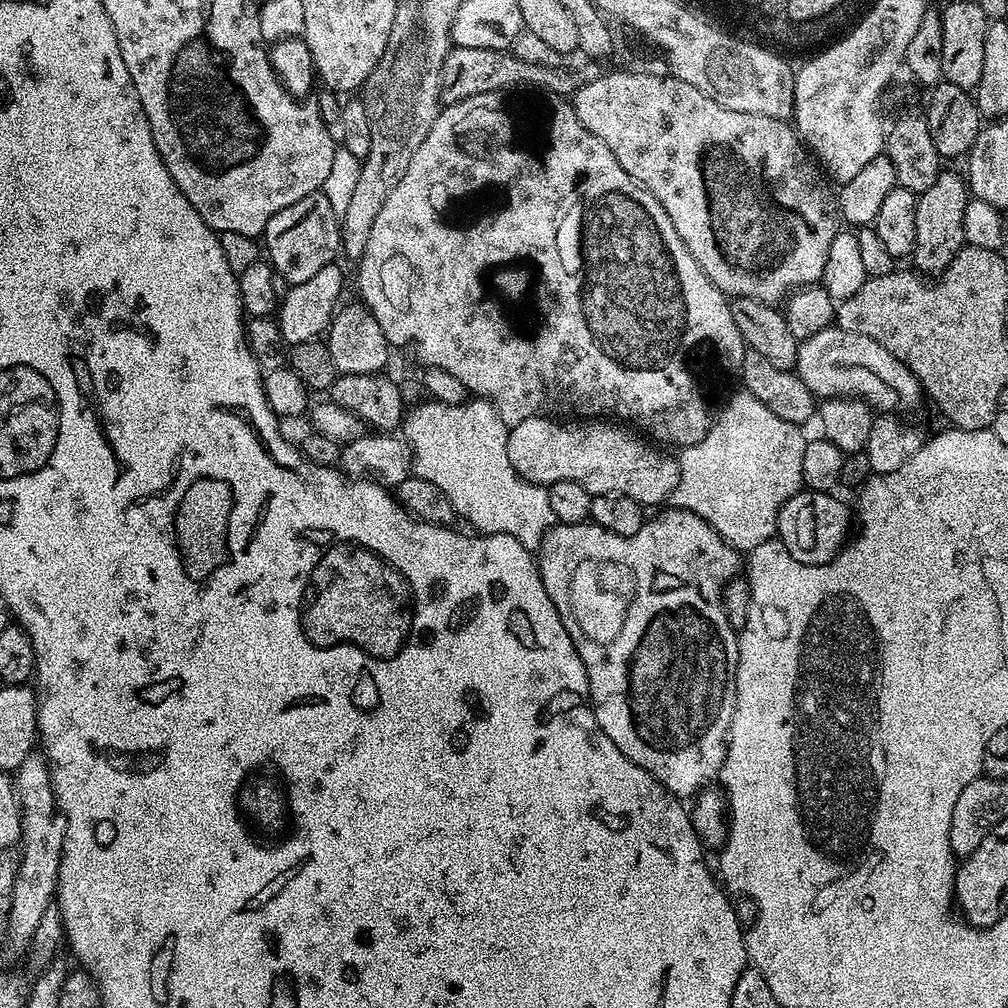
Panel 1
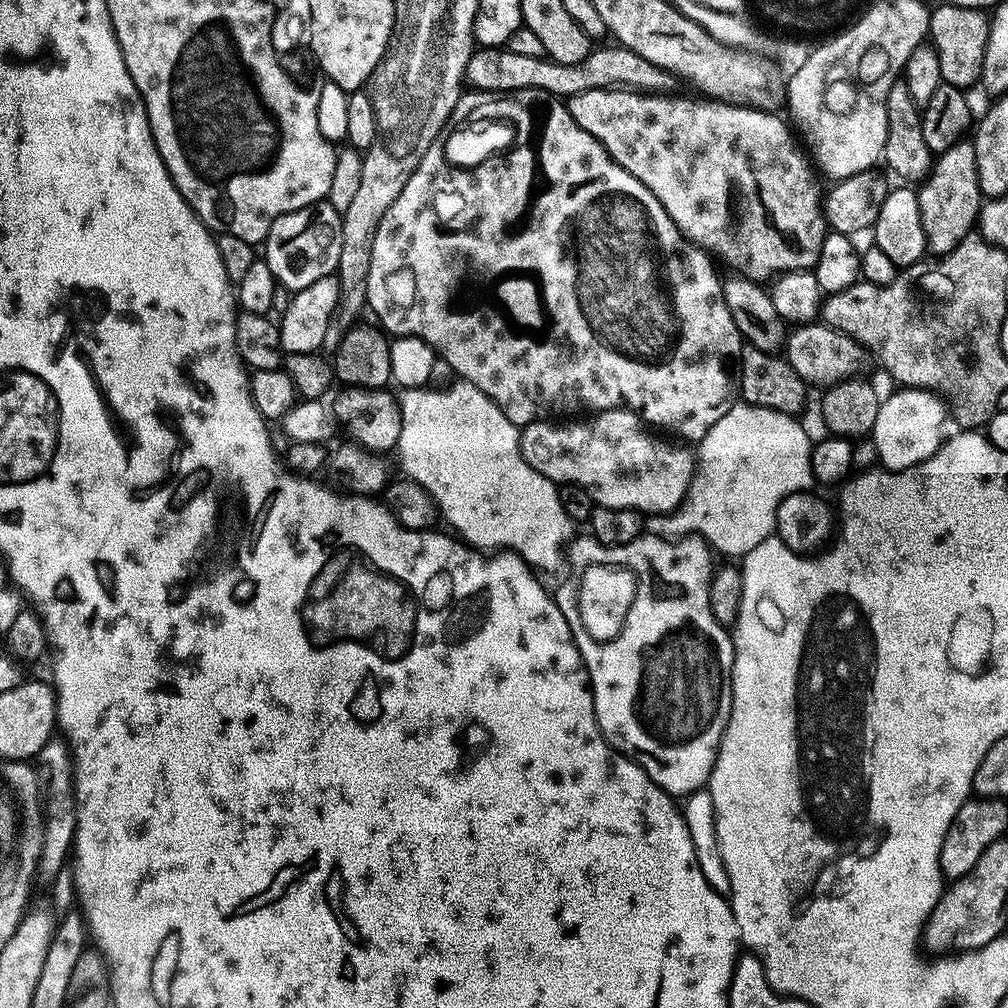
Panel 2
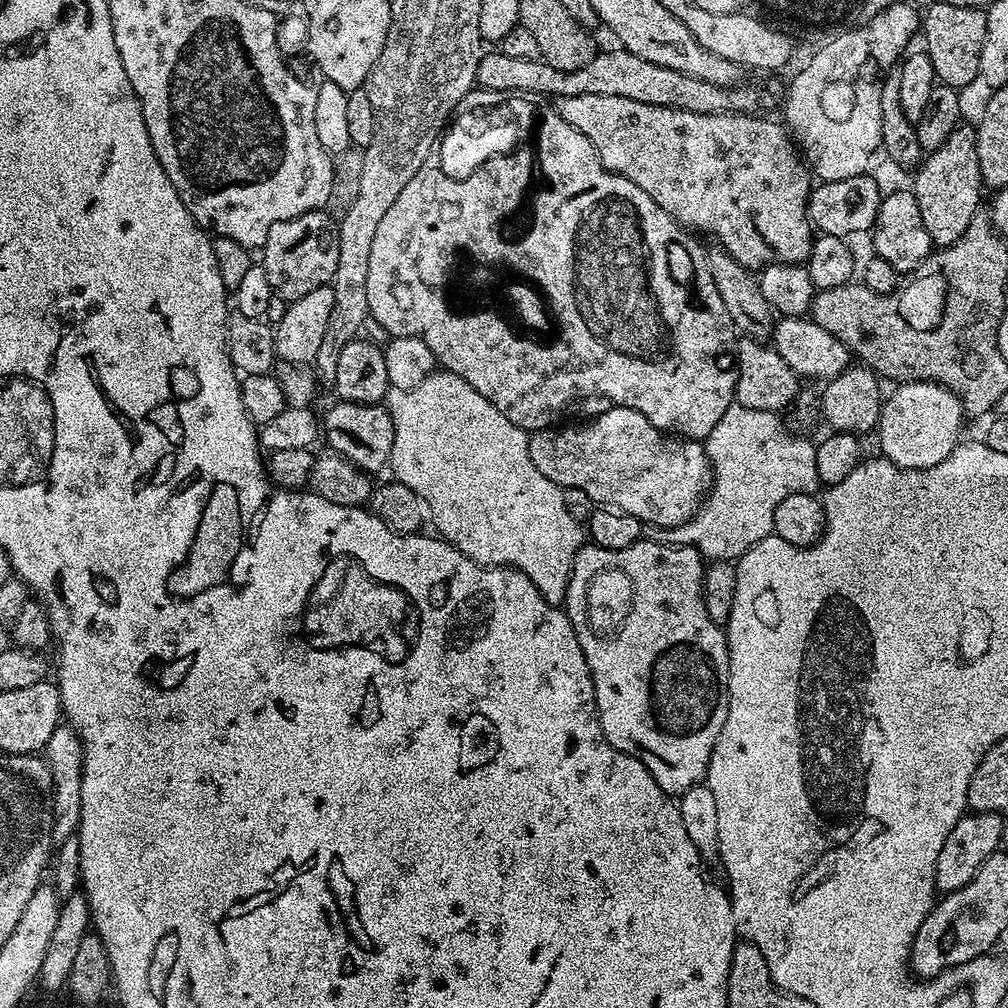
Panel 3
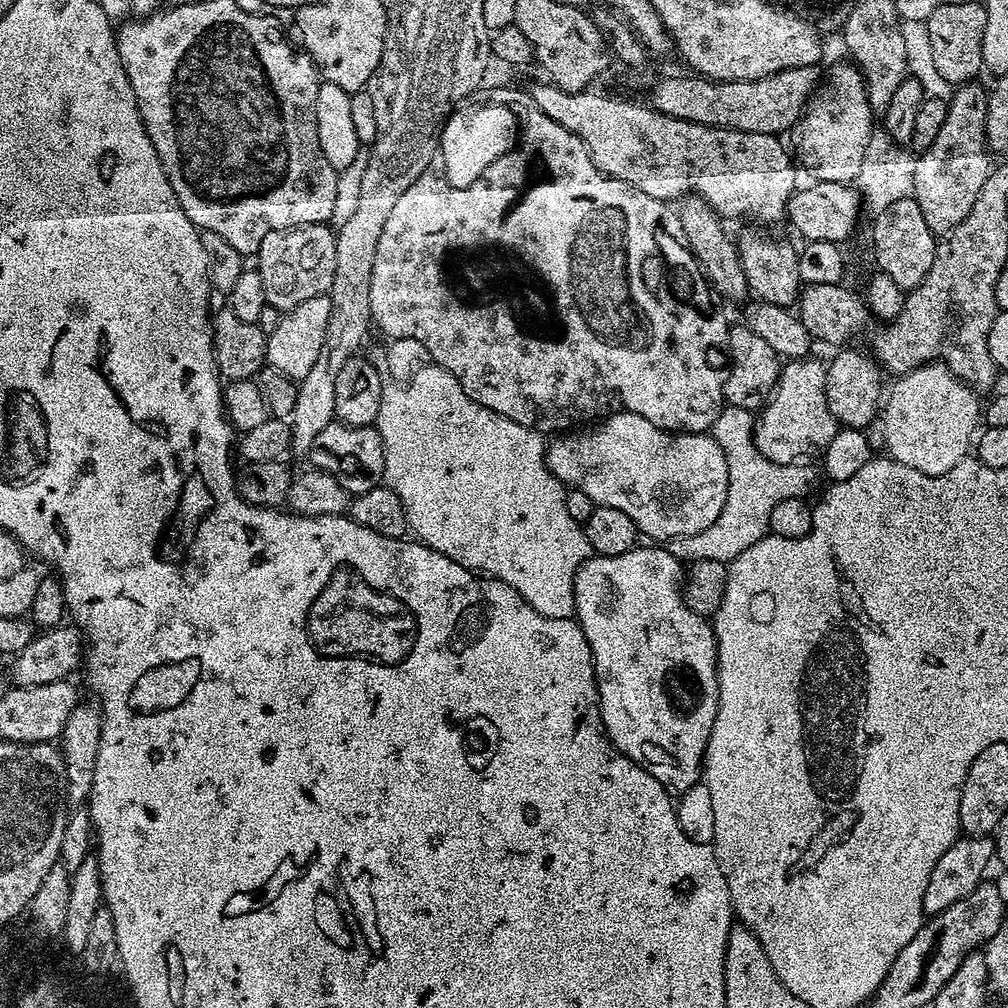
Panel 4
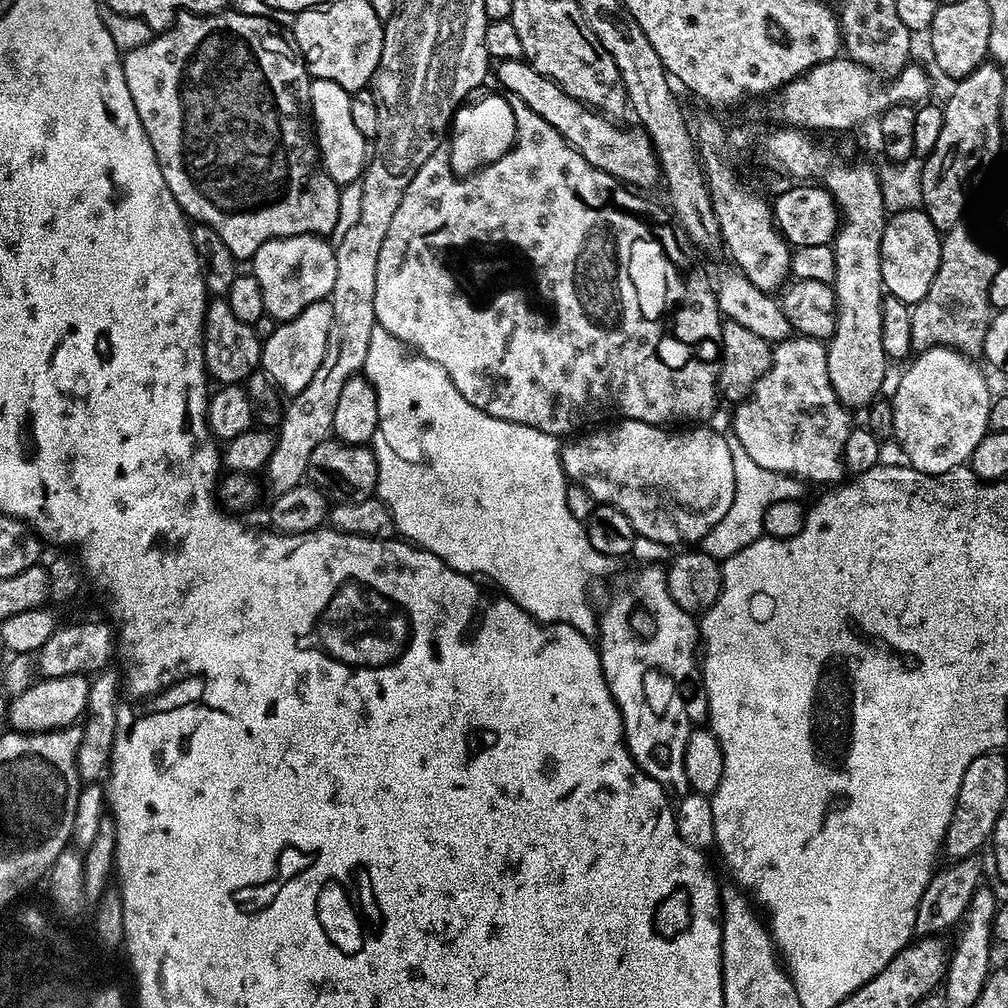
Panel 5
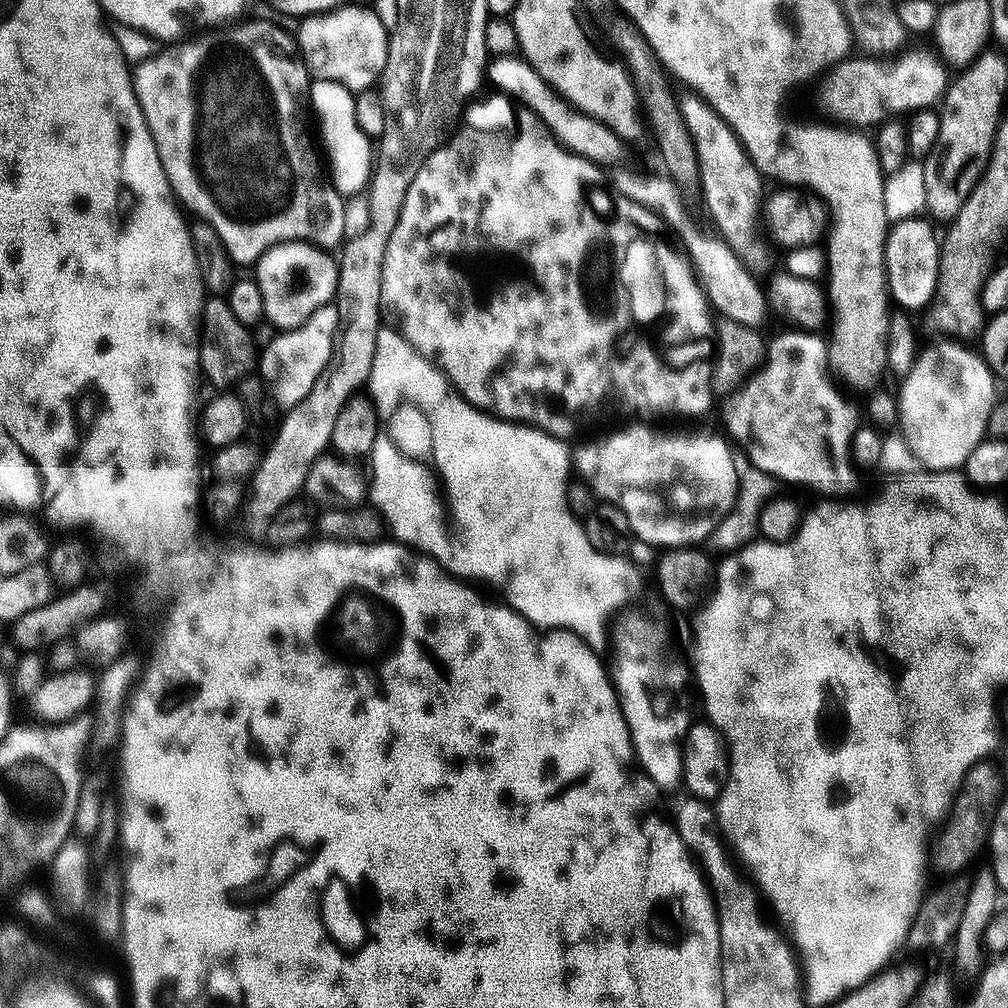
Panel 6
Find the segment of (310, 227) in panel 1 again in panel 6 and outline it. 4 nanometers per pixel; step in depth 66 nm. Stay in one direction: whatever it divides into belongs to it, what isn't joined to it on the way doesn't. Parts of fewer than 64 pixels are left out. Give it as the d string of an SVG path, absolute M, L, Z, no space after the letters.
M295 240L285 244L275 244L266 250L254 265L254 279L258 290L262 290L264 320L273 328L285 332L302 326L314 310L323 304L333 303L336 295L336 283L340 277L337 261L332 260L327 251L313 248Z

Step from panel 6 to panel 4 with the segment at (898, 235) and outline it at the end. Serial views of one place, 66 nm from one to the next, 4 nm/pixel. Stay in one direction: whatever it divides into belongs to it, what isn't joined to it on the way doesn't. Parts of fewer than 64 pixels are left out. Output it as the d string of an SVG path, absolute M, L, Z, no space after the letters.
M912 196L898 198L890 202L885 209L875 213L876 221L872 224L872 256L876 259L875 267L890 274L894 282L905 290L919 288L928 280L938 251L937 237L932 235L926 218L922 218L922 209Z

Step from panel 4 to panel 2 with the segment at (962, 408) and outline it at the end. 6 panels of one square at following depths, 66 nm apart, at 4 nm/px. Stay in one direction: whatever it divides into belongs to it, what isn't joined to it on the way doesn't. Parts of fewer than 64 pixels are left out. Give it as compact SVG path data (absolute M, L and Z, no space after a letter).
M901 387L900 392L893 396L885 395L880 401L878 418L874 418L874 426L870 433L870 441L876 447L876 456L881 460L883 467L890 472L900 472L904 468L909 468L915 464L922 463L926 458L930 458L941 446L945 439L944 416L946 420L946 405L939 396L933 392L926 392L922 388L905 388Z

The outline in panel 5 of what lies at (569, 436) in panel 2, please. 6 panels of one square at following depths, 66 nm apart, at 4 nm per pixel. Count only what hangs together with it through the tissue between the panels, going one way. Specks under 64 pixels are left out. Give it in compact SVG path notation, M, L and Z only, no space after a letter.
M621 419L619 422L613 423L616 424L613 428L604 428L601 432L592 432L589 436L581 435L579 438L581 440L573 439L571 442L573 444L565 443L560 450L560 464L564 468L564 475L567 477L569 481L573 484L581 484L586 490L590 490L590 494L601 504L609 504L610 506L614 506L618 510L622 510L622 514L626 514L626 518L630 518L630 522L634 526L634 530L636 531L637 537L643 538L644 536L648 540L657 540L660 544L680 544L683 540L692 540L692 542L699 542L702 537L704 537L713 526L715 526L718 522L722 522L722 514L726 514L726 510L730 510L730 502L734 502L734 458L730 454L730 446L728 445L729 437L719 436L718 433L715 432L714 429L708 428L712 426L692 426L689 432L672 432L676 430L669 430L667 427L664 426L657 426L654 424L647 424L646 422L642 422L641 420L626 420Z

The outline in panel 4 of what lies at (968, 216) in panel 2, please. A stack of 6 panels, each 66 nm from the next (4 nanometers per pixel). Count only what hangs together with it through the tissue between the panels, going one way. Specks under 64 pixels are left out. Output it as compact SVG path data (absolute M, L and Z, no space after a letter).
M969 82L959 85L953 91L952 98L948 101L946 122L942 122L942 130L938 130L938 138L934 138L934 142L926 151L915 157L912 196L918 202L918 207L922 209L922 218L926 218L926 226L930 226L932 235L937 238L947 237L949 232L959 226L962 218L970 214L974 201L982 190L982 182L986 182L990 171L990 163L988 164L990 149L984 129L988 93L978 85L979 83Z

